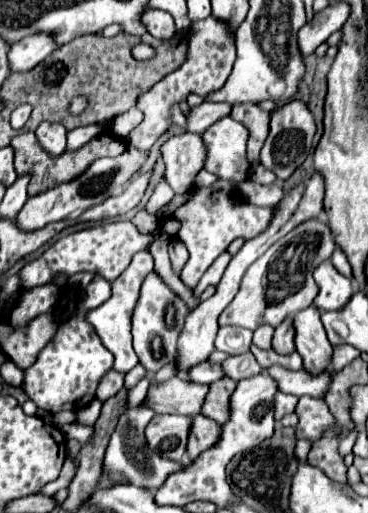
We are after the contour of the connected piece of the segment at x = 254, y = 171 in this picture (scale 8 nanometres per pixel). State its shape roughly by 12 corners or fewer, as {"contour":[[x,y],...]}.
{"contour":[[261,164],[251,166],[247,178],[269,186],[275,182],[275,174]]}

